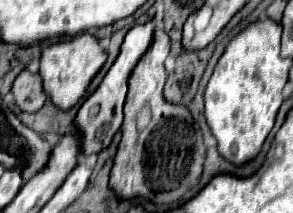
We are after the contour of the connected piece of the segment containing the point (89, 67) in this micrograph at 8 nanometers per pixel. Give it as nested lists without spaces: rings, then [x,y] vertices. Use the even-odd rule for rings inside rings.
[[[81,34],[77,38],[55,42],[49,48],[43,48],[43,52],[41,52],[41,78],[43,78],[43,88],[45,88],[47,96],[53,100],[53,104],[63,110],[75,106],[83,98],[91,78],[103,66],[105,58],[107,58],[105,50],[101,50],[97,38],[91,34]]]

